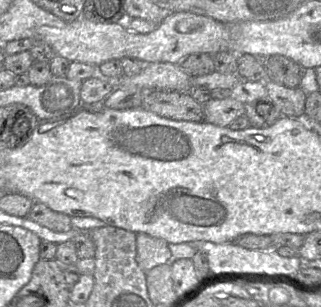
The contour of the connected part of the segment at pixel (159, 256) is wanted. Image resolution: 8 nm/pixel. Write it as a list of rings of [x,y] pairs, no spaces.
[[[143,232],[136,233],[136,249],[136,261],[145,272],[158,265],[166,264],[171,259],[167,241]]]

